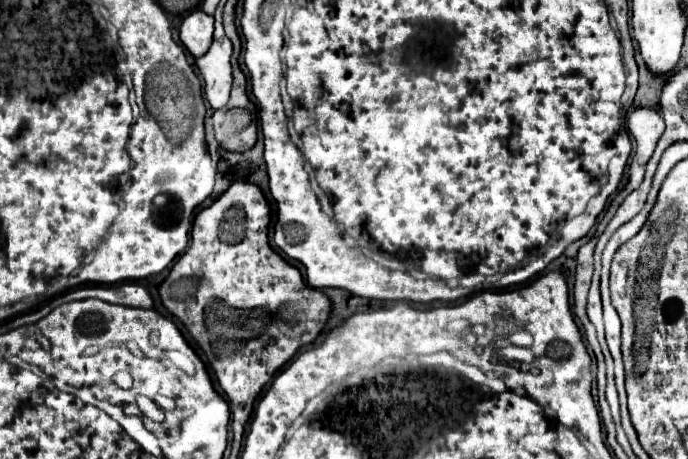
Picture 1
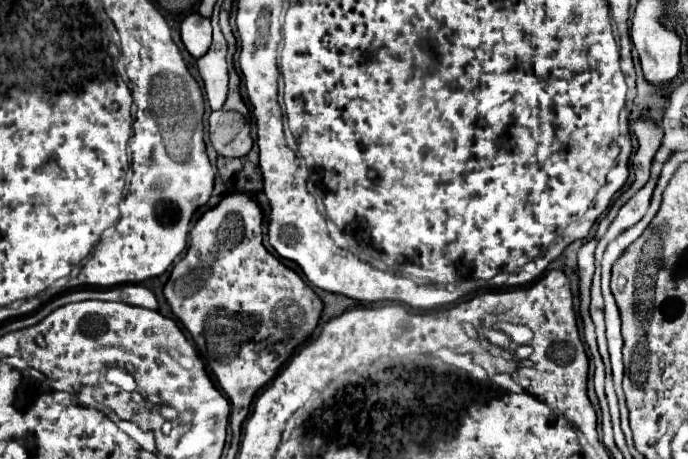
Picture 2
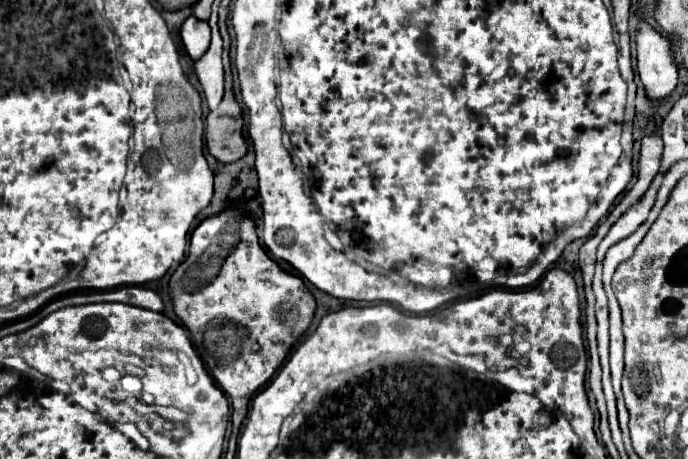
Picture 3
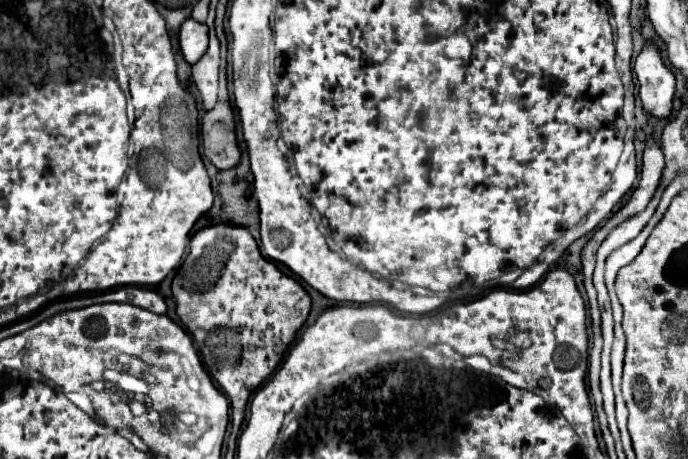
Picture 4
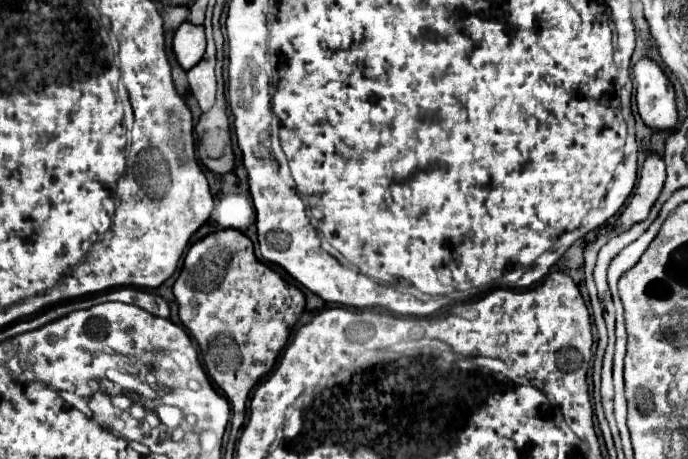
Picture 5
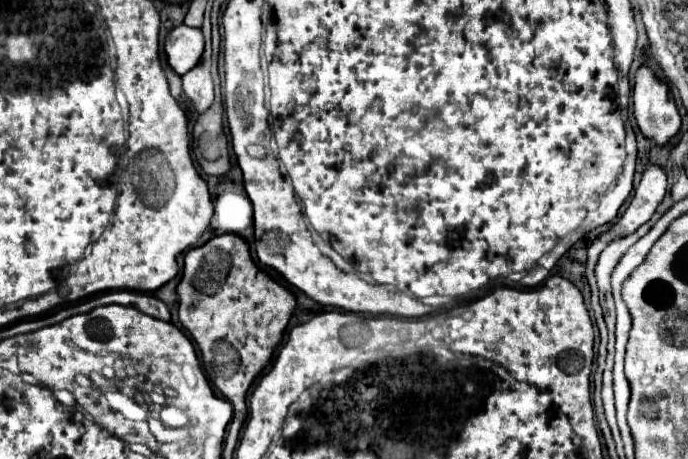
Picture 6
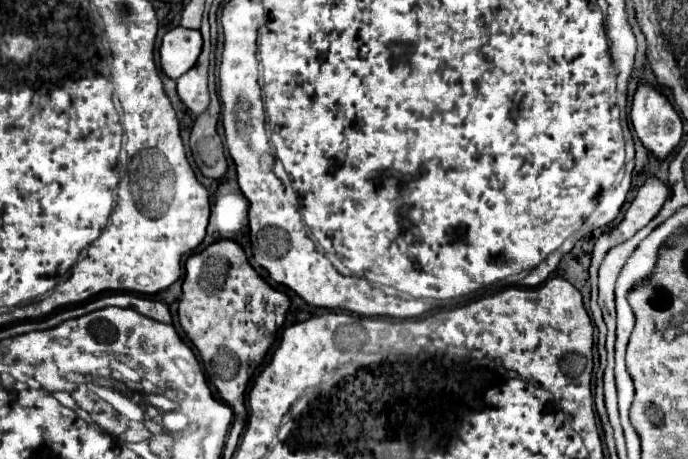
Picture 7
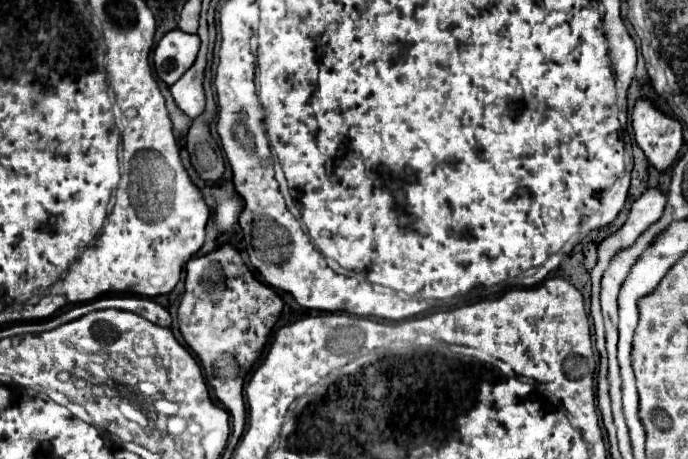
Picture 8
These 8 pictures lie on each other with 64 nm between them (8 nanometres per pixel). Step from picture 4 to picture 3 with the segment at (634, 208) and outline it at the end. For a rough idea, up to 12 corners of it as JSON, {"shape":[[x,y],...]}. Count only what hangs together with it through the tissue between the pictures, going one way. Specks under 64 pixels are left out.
{"shape":[[642,138],[638,180],[596,234],[598,240],[642,200],[660,170],[662,138]]}

